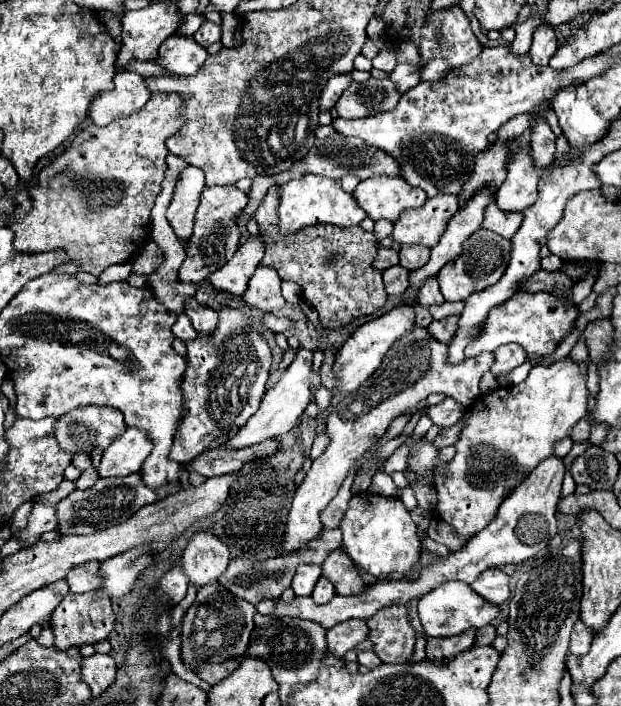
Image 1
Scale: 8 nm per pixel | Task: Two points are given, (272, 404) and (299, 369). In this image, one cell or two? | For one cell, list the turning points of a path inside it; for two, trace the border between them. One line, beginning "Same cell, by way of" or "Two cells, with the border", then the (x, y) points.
Same cell, by way of (292, 389)

